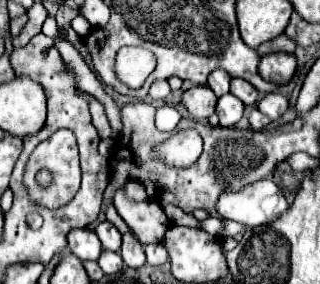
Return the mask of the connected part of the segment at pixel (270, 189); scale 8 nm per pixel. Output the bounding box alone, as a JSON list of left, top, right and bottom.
[216,179,288,227]

